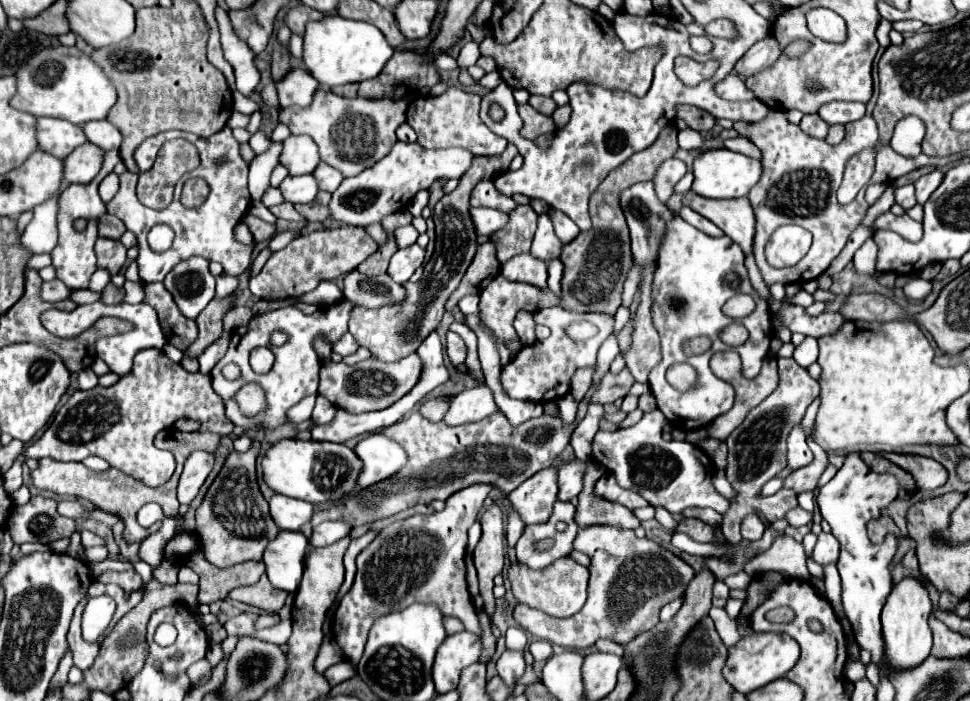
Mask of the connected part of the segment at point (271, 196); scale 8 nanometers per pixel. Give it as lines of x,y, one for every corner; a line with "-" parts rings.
269,188
269,192
267,192
267,196
263,198
263,204
267,206
267,208
271,208
271,206
277,206
277,204
283,204
285,202
285,198
283,198
283,194
281,194
281,190
279,188

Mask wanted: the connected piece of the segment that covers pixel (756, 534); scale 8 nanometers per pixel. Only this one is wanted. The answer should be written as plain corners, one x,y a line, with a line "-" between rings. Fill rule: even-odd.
747,516
741,522
741,534
745,540
759,540
763,536
763,532
765,532
765,526
759,520
759,516

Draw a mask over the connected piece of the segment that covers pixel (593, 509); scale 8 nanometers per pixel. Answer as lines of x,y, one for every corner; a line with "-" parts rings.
589,458
585,472
583,472
583,490
579,496
579,506
577,506
577,520
579,526
591,526
595,524
611,524
611,526
621,526
621,528
639,528
641,522
629,510
627,506
619,502
605,500
601,496
595,496
595,484
597,480
605,474
605,468
597,464
593,458

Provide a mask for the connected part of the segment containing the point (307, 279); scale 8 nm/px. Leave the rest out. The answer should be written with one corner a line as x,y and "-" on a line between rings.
341,226
341,228
325,228
315,230
307,236
295,238
283,250
271,254
263,270
249,280
249,288
257,298
263,300
283,300
301,296
319,286
321,280
335,280
339,276
355,270
363,260
375,254
379,244
365,232
365,228

